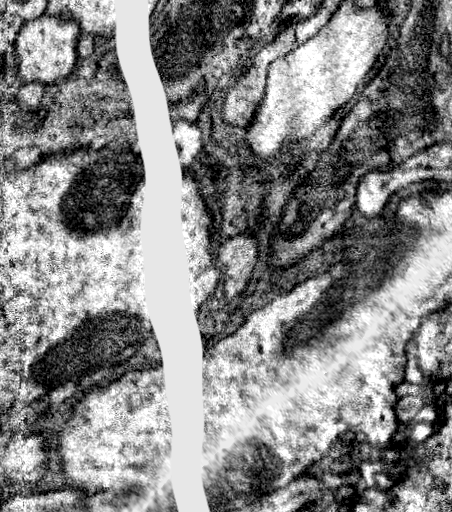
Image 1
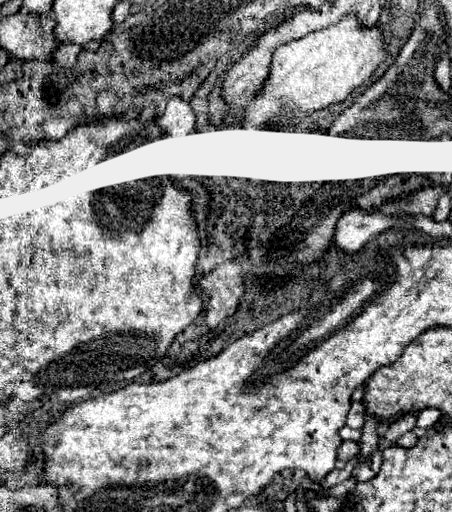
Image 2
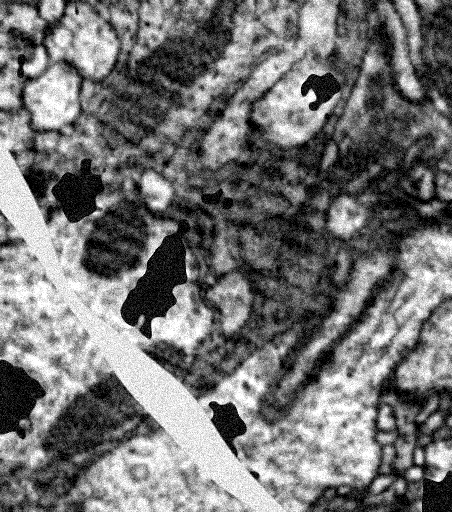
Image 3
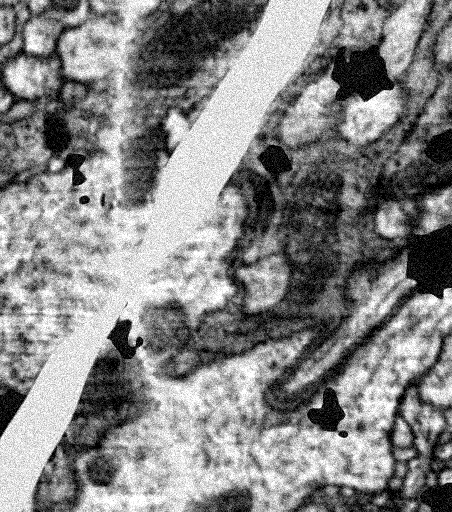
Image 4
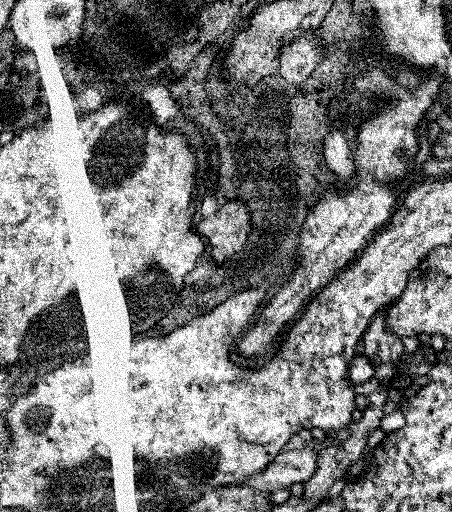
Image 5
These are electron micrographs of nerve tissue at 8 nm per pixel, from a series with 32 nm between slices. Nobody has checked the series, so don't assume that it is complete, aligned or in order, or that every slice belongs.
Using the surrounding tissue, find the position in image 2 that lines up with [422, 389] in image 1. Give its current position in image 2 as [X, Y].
[362, 434]

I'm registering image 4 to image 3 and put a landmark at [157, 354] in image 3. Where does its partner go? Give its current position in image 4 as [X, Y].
[159, 317]

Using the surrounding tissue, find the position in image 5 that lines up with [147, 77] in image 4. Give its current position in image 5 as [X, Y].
[121, 59]

